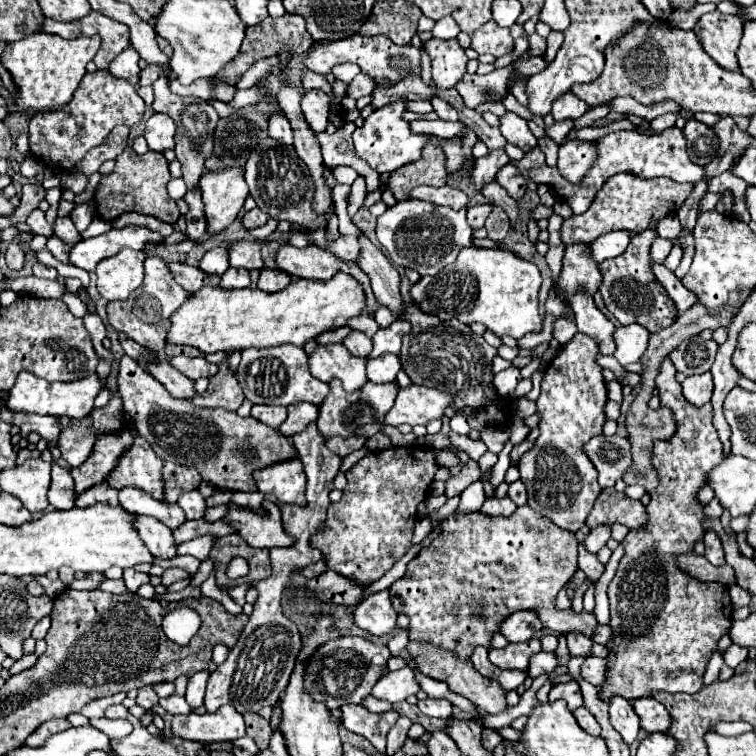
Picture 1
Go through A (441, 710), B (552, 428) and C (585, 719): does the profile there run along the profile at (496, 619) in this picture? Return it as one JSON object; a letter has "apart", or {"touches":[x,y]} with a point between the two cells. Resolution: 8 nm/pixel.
{"A":"apart","B":{"touches":[549,519]},"C":"apart"}

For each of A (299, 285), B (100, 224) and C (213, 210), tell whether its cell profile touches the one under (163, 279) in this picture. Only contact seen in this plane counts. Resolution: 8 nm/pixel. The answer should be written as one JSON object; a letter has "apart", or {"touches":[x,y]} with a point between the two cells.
{"A":{"touches":[172,317]},"B":"apart","C":"apart"}

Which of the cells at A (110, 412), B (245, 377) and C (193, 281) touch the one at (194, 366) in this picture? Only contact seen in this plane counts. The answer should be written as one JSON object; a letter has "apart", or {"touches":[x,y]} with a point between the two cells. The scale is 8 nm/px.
{"A":"apart","B":"apart","C":"apart"}

